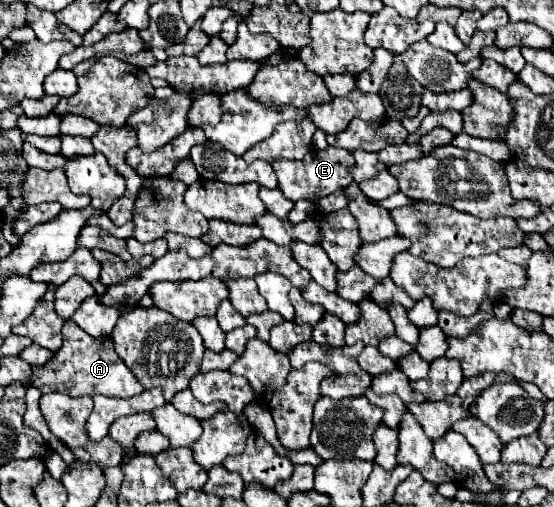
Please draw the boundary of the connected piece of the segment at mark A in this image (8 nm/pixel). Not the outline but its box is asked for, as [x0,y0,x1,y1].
[29,320,145,398]

